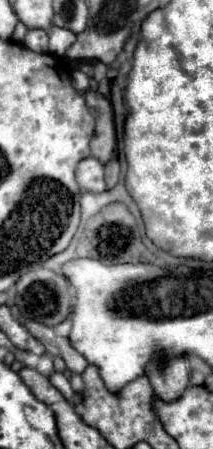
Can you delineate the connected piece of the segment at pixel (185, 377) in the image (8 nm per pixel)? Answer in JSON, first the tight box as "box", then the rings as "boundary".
{"box":[147,356,191,402],"boundary":[[[175,356],[169,360],[169,366],[165,368],[161,368],[159,362],[155,360],[147,370],[147,378],[151,380],[157,398],[161,398],[163,402],[175,402],[189,386],[189,372],[191,372],[189,358]]]}

